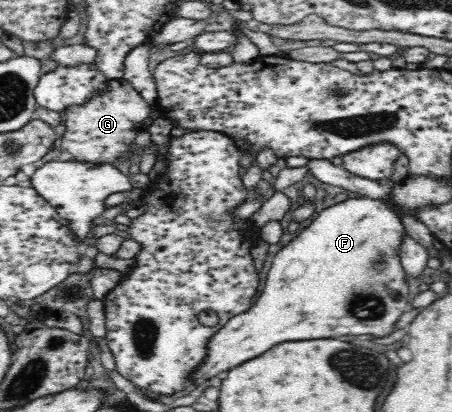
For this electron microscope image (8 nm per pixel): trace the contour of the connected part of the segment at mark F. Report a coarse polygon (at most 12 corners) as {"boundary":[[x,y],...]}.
{"boundary":[[386,202],[324,208],[256,303],[205,381],[284,341],[384,337],[410,307]]}

